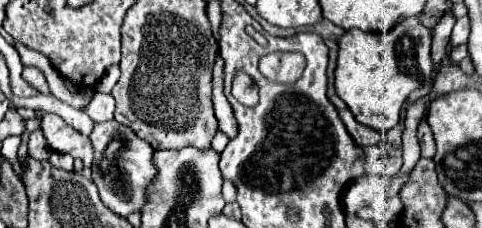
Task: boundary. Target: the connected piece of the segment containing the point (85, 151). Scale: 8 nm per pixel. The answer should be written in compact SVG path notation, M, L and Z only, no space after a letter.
M48 113L43 116L42 130L48 140L48 146L56 152L66 152L74 158L82 158L84 166L92 166L94 150L90 138L74 130L56 114Z

